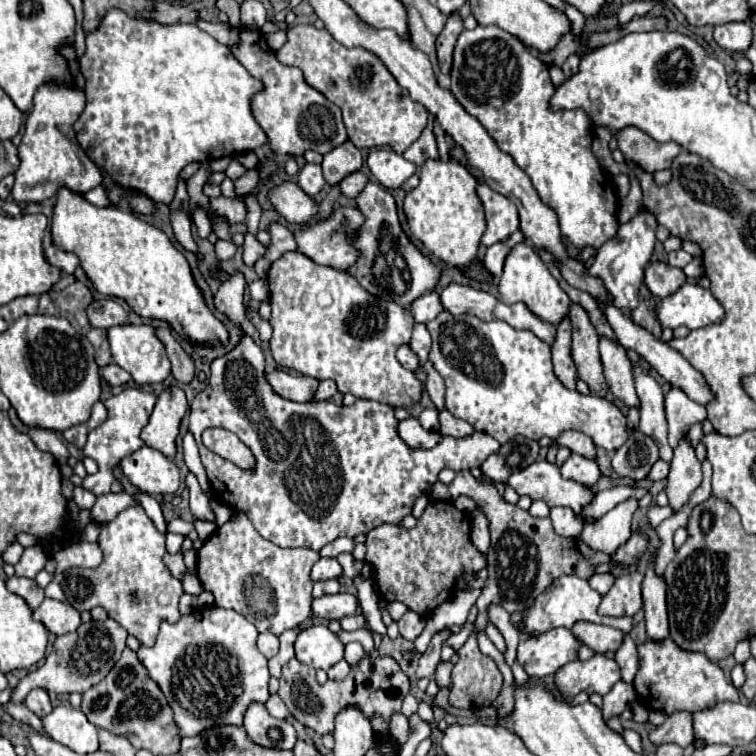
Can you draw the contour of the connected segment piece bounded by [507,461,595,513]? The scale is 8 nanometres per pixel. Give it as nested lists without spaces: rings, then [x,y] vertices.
[[[535,461],[523,471],[517,471],[507,479],[519,495],[529,495],[531,499],[543,499],[549,507],[565,505],[575,513],[581,511],[585,503],[593,499],[593,491],[575,481],[565,481],[559,467],[547,461]]]

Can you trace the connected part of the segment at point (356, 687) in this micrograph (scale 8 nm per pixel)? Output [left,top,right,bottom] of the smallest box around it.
[279,655,409,735]

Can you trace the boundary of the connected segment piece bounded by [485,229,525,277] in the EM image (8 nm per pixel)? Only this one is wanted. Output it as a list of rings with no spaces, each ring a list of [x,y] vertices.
[[[517,229],[513,235],[509,235],[505,241],[499,241],[495,245],[491,245],[487,249],[487,255],[485,255],[485,269],[493,275],[493,277],[501,277],[503,273],[503,265],[505,265],[505,259],[509,255],[509,251],[517,245],[517,243],[523,243],[525,241],[525,235],[521,229]]]

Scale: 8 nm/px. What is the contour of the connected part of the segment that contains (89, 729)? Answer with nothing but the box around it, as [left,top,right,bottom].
[43,705,99,753]

